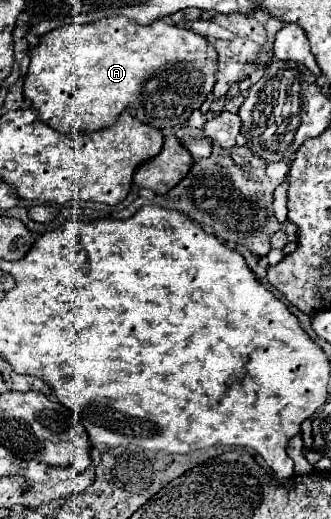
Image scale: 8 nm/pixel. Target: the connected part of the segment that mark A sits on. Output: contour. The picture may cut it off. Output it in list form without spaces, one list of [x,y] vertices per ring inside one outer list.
[[[102,18],[84,26],[62,26],[44,38],[30,54],[30,68],[24,80],[24,96],[40,112],[42,122],[56,130],[100,130],[112,124],[118,114],[130,110],[140,122],[158,130],[180,128],[190,114],[202,106],[214,88],[218,54],[216,48],[198,32],[170,26],[156,20],[148,26],[136,26],[128,18]]]

